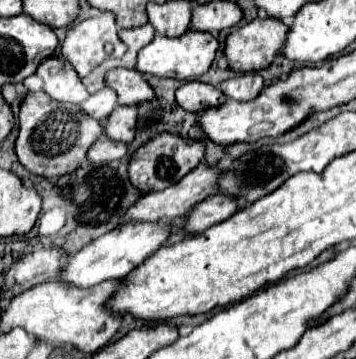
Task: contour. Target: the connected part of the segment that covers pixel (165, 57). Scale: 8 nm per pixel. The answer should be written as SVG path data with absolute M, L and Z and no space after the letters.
M187 30L179 38L169 38L169 36L155 34L153 42L149 42L139 52L139 60L137 60L135 68L141 70L143 74L149 74L149 76L155 74L155 76L165 76L165 78L189 80L189 78L197 78L197 76L201 76L209 70L209 66L213 64L215 56L217 56L217 50L219 50L219 40L209 32Z

